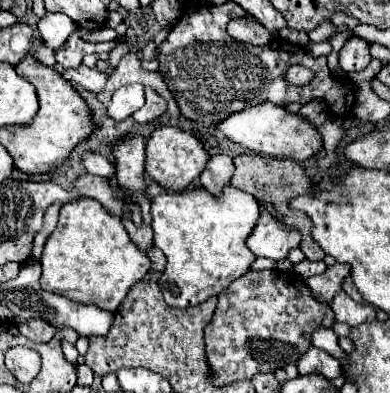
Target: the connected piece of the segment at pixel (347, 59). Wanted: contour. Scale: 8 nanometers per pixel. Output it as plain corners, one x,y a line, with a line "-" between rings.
351,36
339,52
339,66
345,72
357,72
357,70
367,68
369,62
371,62
369,42
365,42
363,38

